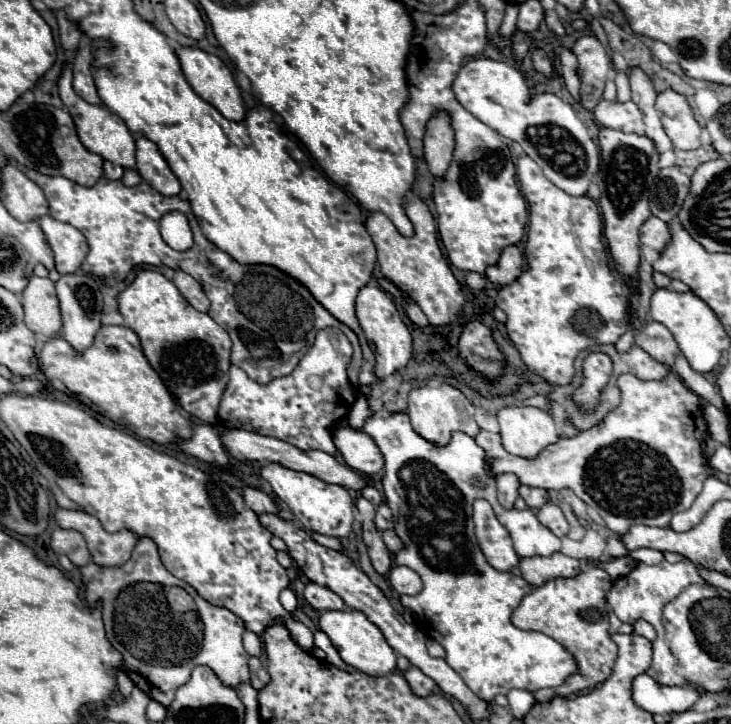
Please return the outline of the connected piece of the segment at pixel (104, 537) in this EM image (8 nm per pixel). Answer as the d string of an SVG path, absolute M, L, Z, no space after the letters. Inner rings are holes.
M58 509L56 523L62 529L78 529L86 537L92 561L98 565L118 567L126 563L138 541L138 537L128 529L120 529L118 533L104 531L100 521L86 511Z

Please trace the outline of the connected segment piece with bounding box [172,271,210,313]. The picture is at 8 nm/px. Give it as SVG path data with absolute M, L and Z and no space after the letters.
M176 271L174 277L172 277L172 281L174 281L174 285L178 287L178 291L184 295L184 299L186 299L194 309L198 309L198 311L202 311L202 313L208 311L210 301L208 301L208 297L206 297L206 293L202 291L200 283L198 283L194 277L190 277L190 275L184 273L184 271Z

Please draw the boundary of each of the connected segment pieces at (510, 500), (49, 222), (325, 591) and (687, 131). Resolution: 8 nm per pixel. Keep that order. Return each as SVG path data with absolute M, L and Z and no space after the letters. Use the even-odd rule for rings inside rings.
M514 473L498 475L496 485L498 485L498 501L502 501L502 505L506 505L508 509L514 507L514 499L518 497L518 487L520 487Z
M42 215L38 219L42 231L46 233L46 239L54 251L56 259L56 271L62 273L76 273L88 253L86 237L72 225L56 221L50 215Z
M308 583L304 589L304 599L318 611L328 611L328 609L344 609L344 601L330 591L328 587L322 587L318 583Z
M662 91L656 99L656 109L662 111L662 125L676 149L700 147L700 125L696 123L692 109L684 95L676 91Z

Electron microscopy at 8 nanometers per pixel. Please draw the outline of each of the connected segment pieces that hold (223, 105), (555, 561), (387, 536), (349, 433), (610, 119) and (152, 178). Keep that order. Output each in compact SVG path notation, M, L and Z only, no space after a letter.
M182 47L178 51L178 59L180 59L182 71L186 73L186 79L190 81L192 89L204 101L210 101L210 105L214 105L230 121L242 121L244 119L244 103L242 103L242 97L240 97L240 89L234 83L234 77L230 73L230 69L216 55L204 53L196 47Z
M556 551L550 557L520 559L520 571L530 585L538 587L556 577L576 577L580 573L580 561Z
M394 529L382 531L382 541L384 541L384 545L386 545L392 553L396 553L396 551L402 549L402 541L400 541L400 537L394 533Z
M350 425L338 427L338 431L334 433L334 443L336 443L338 451L342 453L344 461L354 471L360 471L364 475L382 473L384 457L380 453L378 445L374 443L374 439L370 435L366 435L364 431L356 431Z
M600 101L598 107L594 109L594 119L600 121L600 125L618 129L622 133L644 133L644 121L642 113L638 113L638 107L628 101L628 103L608 103Z
M136 137L136 171L158 193L166 197L180 193L180 183L176 175L170 171L158 147L146 137Z

